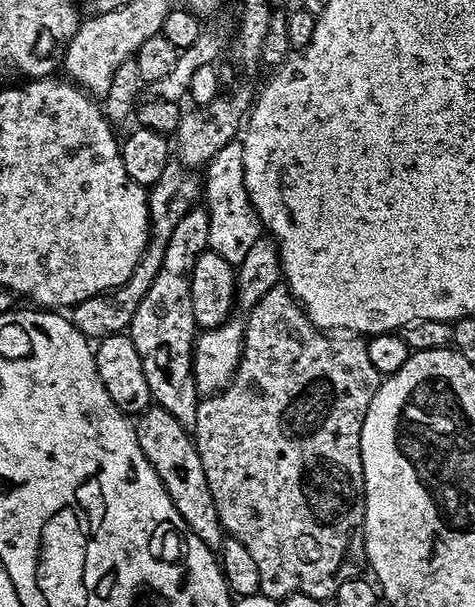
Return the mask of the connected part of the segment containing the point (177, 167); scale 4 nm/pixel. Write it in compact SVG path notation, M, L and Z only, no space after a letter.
M169 161L162 171L161 177L149 191L149 210L151 213L151 233L147 238L145 249L141 253L138 265L133 269L129 281L114 292L116 303L99 303L103 301L84 300L70 308L69 318L77 328L88 337L99 337L104 333L119 333L131 322L135 306L149 293L149 285L153 285L153 277L157 277L157 269L161 269L161 260L165 258L165 249L169 246L169 233L177 226L177 221L185 217L191 208L200 202L204 194L204 180L198 170L189 168L180 161Z

